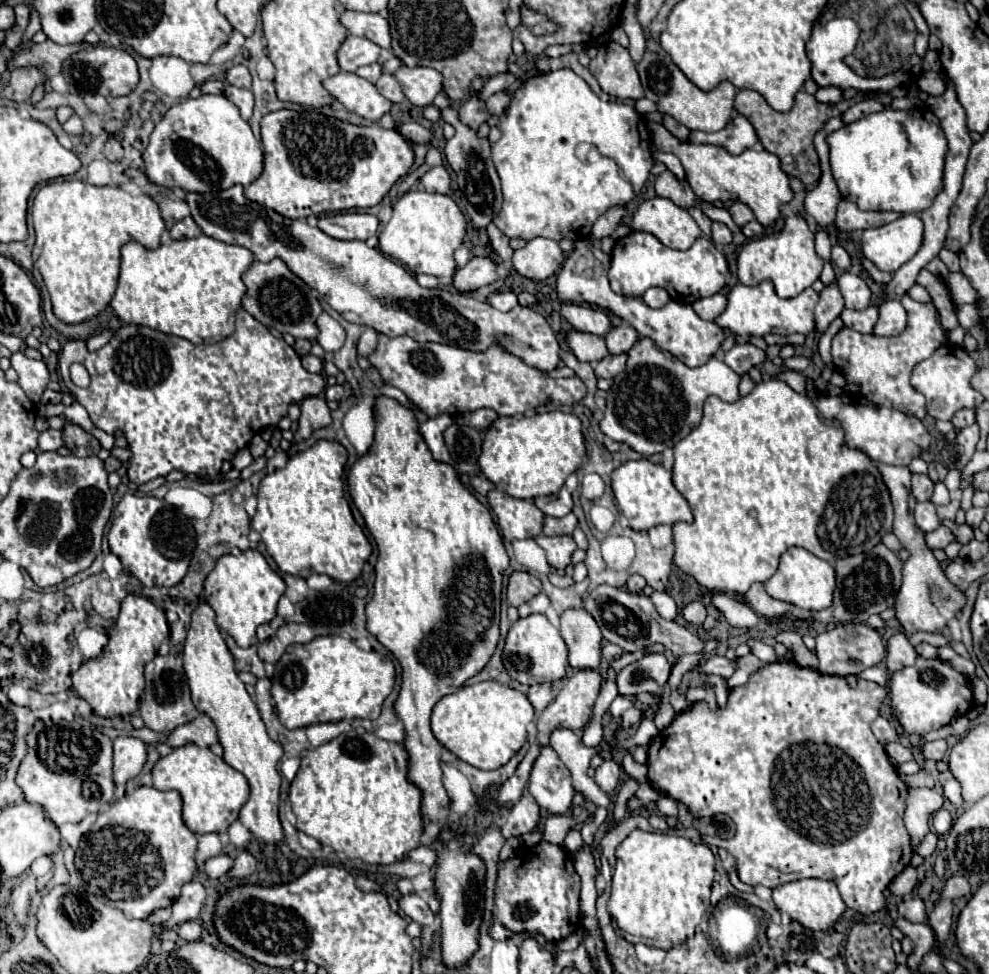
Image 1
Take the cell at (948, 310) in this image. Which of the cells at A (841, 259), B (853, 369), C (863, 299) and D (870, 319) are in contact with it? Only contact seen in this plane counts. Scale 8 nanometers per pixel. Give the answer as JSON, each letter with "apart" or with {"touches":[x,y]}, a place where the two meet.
{"A":"apart","B":{"touches":[938,318]},"C":"apart","D":"apart"}

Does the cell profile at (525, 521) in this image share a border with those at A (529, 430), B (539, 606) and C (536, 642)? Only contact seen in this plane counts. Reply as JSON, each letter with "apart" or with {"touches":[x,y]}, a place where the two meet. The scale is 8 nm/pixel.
{"A":{"touches":[512,495]},"B":"apart","C":"apart"}

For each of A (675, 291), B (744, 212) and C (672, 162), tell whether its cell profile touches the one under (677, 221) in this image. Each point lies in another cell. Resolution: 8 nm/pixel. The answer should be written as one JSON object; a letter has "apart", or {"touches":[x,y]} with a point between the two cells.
{"A":{"touches":[663,243]},"B":"apart","C":"apart"}

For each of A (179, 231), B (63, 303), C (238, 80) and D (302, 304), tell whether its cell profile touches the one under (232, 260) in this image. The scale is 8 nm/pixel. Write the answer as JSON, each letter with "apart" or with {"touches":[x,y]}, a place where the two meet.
{"A":{"touches":[185,237]},"B":{"touches":[120,261]},"C":"apart","D":{"touches":[244,282]}}

